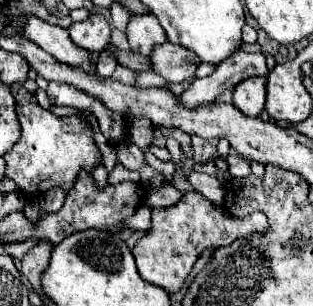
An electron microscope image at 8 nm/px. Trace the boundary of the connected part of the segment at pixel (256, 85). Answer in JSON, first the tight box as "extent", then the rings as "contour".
{"extent":[233,77,267,117],"contour":[[[251,77],[235,87],[233,105],[249,117],[259,117],[261,111],[265,109],[265,97],[267,97],[267,79]]]}

